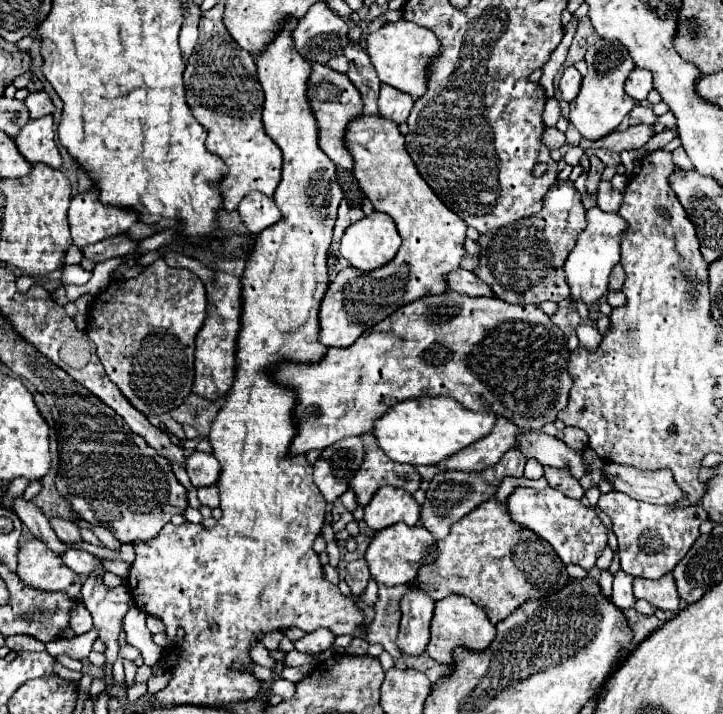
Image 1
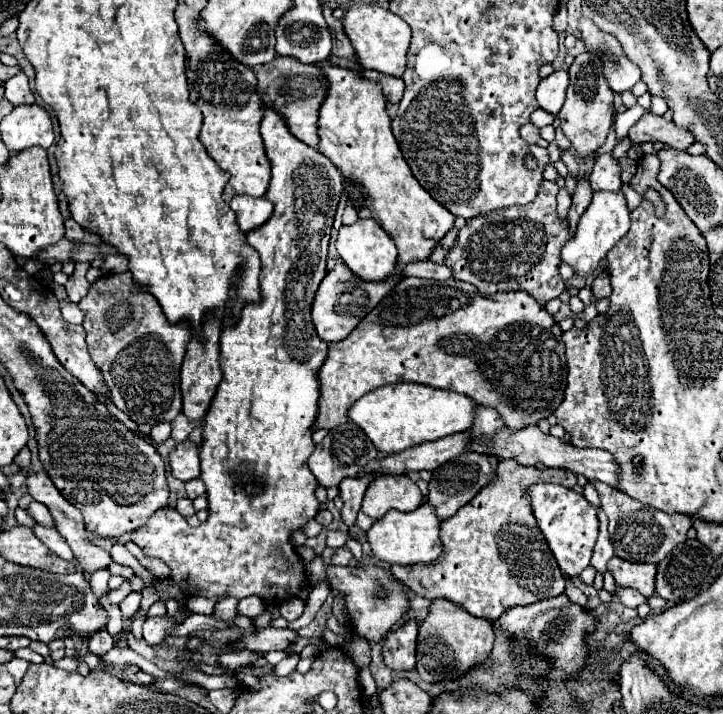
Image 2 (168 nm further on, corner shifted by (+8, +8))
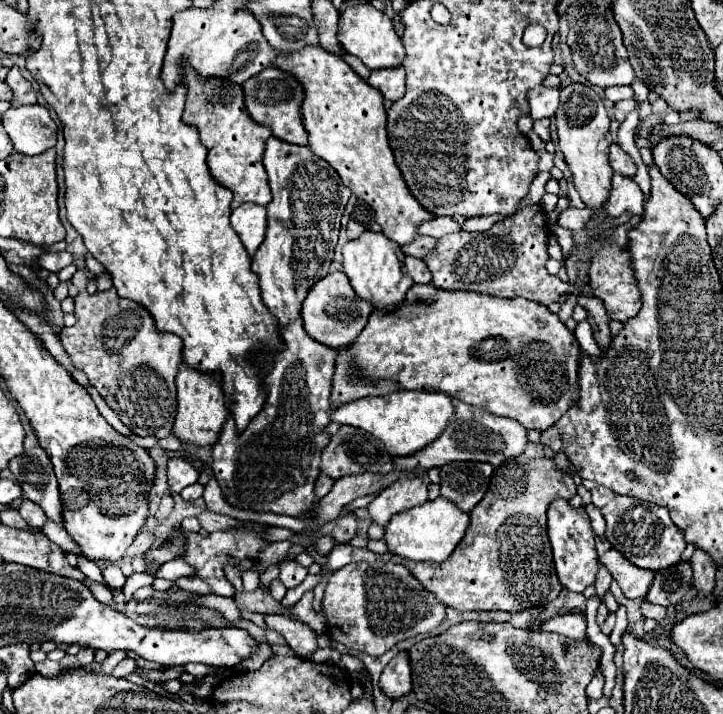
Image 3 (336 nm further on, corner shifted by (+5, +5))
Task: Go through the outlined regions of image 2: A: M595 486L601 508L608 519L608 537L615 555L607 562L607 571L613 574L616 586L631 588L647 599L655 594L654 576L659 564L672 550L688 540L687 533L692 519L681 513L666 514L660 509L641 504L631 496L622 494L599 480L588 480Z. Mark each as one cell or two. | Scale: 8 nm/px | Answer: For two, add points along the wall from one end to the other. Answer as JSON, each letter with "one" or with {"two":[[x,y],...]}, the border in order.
{"A":{"two":[[615,555],[630,561],[650,562],[655,565]]}}

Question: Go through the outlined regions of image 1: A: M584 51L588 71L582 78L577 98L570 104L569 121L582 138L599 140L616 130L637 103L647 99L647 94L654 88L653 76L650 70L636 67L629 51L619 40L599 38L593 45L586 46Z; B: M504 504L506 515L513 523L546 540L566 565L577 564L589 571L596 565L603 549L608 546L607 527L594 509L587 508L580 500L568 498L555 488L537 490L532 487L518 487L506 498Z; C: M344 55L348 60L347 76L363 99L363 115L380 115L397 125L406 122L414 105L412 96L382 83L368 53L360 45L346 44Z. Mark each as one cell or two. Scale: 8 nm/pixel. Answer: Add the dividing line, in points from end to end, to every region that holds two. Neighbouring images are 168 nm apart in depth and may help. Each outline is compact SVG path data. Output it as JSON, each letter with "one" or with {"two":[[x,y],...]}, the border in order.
{"A":{"two":[[636,67],[626,77],[623,87],[624,91],[637,102]]},"B":"one","C":{"two":[[382,83],[377,95],[378,114]]}}

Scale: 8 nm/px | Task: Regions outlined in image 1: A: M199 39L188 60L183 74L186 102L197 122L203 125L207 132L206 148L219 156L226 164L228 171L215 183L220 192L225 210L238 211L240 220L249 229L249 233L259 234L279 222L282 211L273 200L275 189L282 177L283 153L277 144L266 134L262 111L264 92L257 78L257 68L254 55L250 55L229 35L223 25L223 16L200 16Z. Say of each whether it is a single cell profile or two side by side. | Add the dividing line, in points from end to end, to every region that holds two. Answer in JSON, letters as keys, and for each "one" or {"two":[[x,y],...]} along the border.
{"A":{"two":[[271,197],[262,191],[254,189],[238,204],[237,209]]}}

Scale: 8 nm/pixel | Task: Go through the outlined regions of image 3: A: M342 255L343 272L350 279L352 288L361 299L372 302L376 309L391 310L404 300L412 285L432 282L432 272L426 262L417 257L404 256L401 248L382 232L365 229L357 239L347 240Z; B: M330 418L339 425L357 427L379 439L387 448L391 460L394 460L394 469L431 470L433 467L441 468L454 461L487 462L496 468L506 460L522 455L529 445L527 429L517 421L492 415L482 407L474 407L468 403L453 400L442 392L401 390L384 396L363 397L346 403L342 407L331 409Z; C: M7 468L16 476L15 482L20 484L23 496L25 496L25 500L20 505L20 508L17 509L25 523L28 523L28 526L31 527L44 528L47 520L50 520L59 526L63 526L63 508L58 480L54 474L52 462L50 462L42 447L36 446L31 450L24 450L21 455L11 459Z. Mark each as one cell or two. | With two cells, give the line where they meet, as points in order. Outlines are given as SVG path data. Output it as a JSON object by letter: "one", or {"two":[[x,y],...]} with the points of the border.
{"A":{"two":[[404,256],[402,258],[404,270],[415,283]]},"B":{"two":[[453,400],[454,415],[444,430],[427,446],[414,454],[400,456],[394,461]]},"C":{"two":[[25,498],[27,497],[34,502],[48,519]]}}

